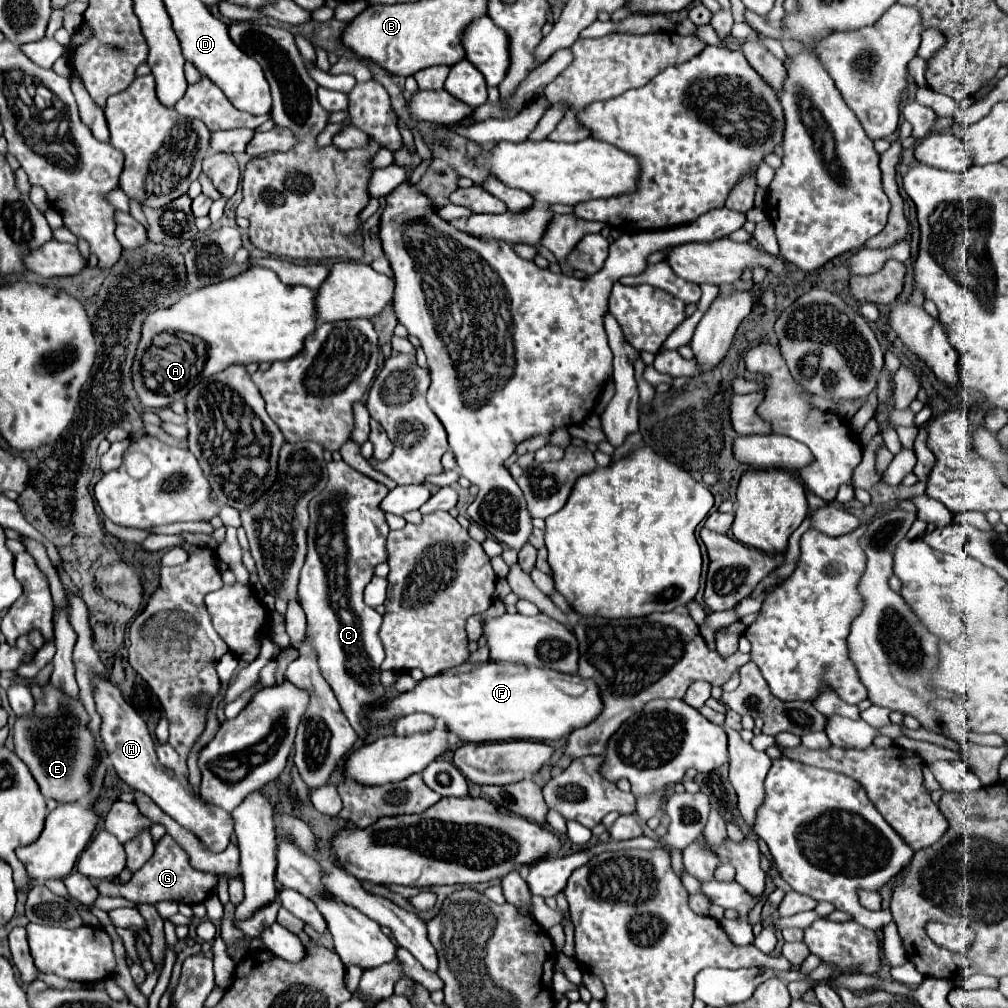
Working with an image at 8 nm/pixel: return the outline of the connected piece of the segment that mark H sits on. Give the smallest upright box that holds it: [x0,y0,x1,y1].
[92,677,232,853]

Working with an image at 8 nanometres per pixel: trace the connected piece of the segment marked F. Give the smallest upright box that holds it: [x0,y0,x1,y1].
[368,663,602,743]

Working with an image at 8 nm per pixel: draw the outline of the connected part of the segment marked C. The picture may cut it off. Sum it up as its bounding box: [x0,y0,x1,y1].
[300,461,388,739]

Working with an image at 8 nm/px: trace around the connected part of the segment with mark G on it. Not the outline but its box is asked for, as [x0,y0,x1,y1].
[98,835,216,903]

